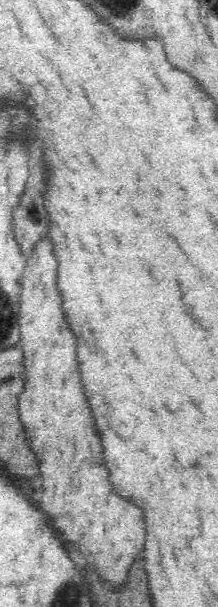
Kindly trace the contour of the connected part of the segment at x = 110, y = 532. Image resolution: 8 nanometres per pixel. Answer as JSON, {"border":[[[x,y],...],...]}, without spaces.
{"border":[[[43,239],[37,245],[26,265],[21,281],[23,287],[18,321],[25,377],[17,402],[17,421],[21,424],[22,433],[27,435],[25,441],[29,441],[29,447],[39,459],[39,473],[43,477],[43,495],[39,507],[45,515],[49,515],[59,535],[65,541],[75,543],[85,561],[93,563],[89,569],[101,579],[101,583],[109,583],[119,591],[129,585],[129,569],[145,547],[145,525],[141,523],[141,511],[137,511],[137,507],[125,503],[125,499],[109,499],[115,495],[109,491],[109,483],[105,483],[105,467],[101,467],[101,443],[97,443],[97,433],[93,431],[91,423],[93,419],[89,419],[89,407],[85,407],[81,379],[77,379],[73,335],[57,303],[57,261],[53,259],[49,239]]]}

